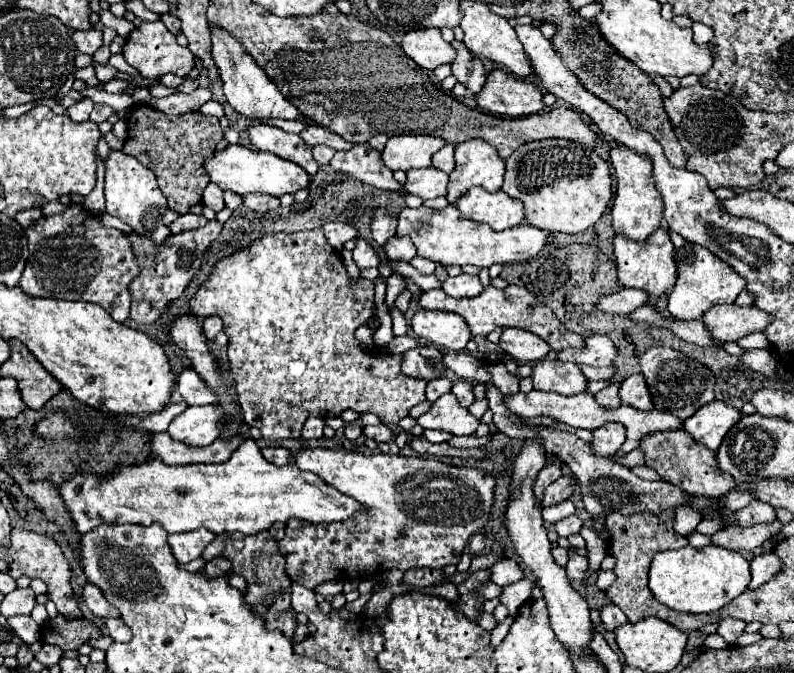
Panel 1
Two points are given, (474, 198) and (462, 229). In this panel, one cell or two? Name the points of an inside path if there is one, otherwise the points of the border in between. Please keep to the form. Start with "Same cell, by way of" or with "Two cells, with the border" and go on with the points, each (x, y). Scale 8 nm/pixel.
Two cells, with the border (454, 205), (454, 208), (459, 210), (460, 216), (463, 219), (484, 223), (489, 225), (493, 231), (506, 231), (525, 222)

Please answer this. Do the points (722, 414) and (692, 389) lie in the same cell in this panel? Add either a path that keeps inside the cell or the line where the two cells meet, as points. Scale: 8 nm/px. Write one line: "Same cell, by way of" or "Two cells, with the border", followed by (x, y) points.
Two cells, with the border (684, 422), (689, 417), (691, 417), (691, 415), (694, 415), (701, 407), (703, 407), (703, 405), (707, 405), (707, 403), (710, 403), (714, 400)

